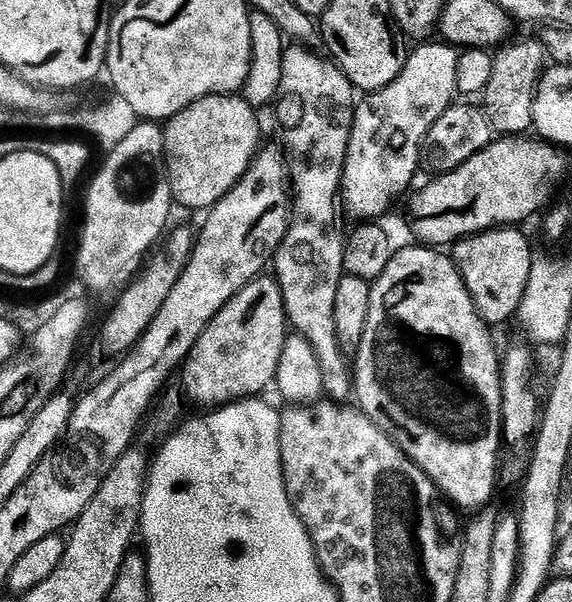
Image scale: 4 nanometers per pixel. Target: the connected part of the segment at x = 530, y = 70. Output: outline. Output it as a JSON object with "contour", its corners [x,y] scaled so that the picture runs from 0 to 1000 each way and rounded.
{"contour":[[[916,63],[902,66],[895,73],[886,71],[872,78],[860,93],[860,120],[857,133],[843,154],[843,181],[851,186],[851,196],[865,221],[878,226],[909,226],[921,221],[930,208],[930,176],[937,159],[937,146],[942,141],[944,125],[948,125],[955,110],[955,85],[949,71],[942,65]]]}

